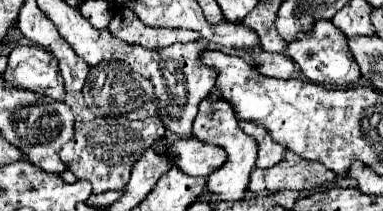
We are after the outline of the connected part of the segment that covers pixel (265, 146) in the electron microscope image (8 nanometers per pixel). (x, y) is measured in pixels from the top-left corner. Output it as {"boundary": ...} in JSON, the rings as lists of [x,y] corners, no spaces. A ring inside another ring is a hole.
{"boundary":[[[241,120],[241,122],[239,122],[239,128],[241,128],[243,132],[247,132],[249,136],[255,138],[257,148],[259,148],[259,156],[257,156],[257,166],[259,166],[259,168],[275,166],[275,164],[283,158],[285,148],[283,148],[281,144],[273,142],[271,136],[269,136],[261,126],[257,126],[257,124],[253,124],[253,122],[243,122],[243,120]]]}

